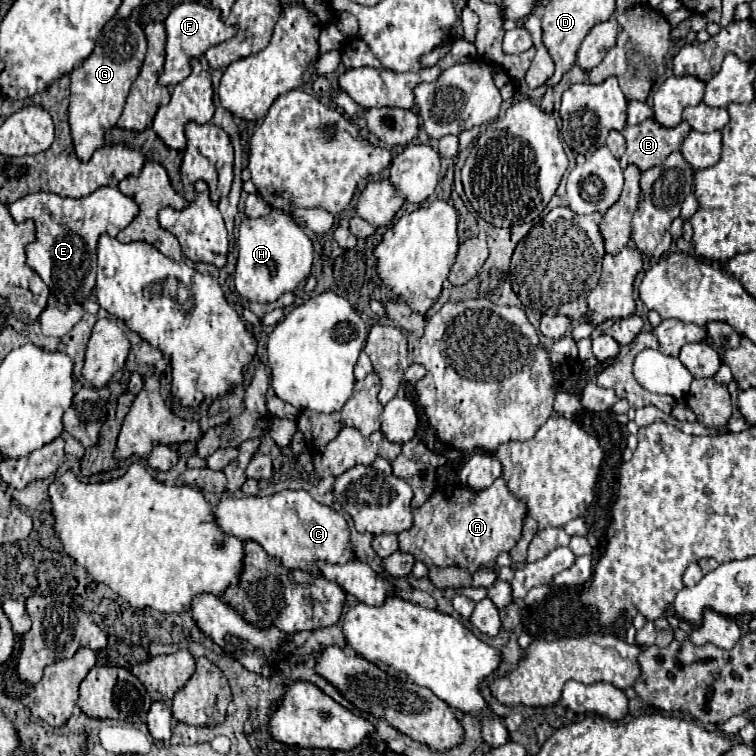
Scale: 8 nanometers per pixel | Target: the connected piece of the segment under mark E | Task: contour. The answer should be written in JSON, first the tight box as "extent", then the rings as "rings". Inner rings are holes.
{"extent":[12,186,138,304],"rings":[[[100,186],[84,198],[64,198],[50,192],[32,192],[12,202],[12,218],[30,218],[36,224],[36,240],[26,246],[28,266],[40,274],[50,292],[62,304],[82,304],[96,282],[96,242],[100,234],[116,236],[138,214],[138,204],[118,188]]]}

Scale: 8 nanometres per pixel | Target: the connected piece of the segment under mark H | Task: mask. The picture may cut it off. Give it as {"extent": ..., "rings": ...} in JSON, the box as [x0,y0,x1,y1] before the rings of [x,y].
{"extent":[236,208,314,302],"rings":[[[274,208],[262,218],[246,218],[238,234],[238,264],[236,264],[236,292],[254,302],[274,302],[280,294],[292,292],[304,278],[310,276],[314,248],[302,226],[290,212]]]}

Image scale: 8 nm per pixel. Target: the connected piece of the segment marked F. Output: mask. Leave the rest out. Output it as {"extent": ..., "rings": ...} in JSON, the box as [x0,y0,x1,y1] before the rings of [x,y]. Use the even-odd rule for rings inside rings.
{"extent":[160,2,236,88],"rings":[[[184,2],[172,8],[164,24],[166,24],[168,42],[166,42],[166,64],[164,64],[164,72],[160,74],[160,84],[168,88],[176,86],[192,72],[192,66],[190,66],[192,58],[200,58],[210,46],[216,46],[236,34],[236,26],[226,26],[220,20],[218,8],[210,8],[200,2]]]}

